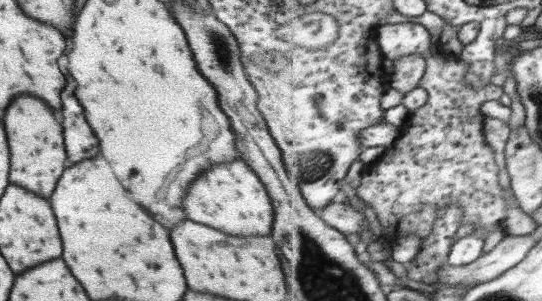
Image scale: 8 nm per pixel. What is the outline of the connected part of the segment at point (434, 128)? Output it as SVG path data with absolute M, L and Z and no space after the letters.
M412 22L384 24L379 28L379 44L381 50L383 51L384 58L390 59L391 61L394 58L408 56L412 53L420 53L426 57L426 72L422 77L422 80L420 80L419 86L428 90L429 98L428 102L426 102L420 110L416 110L411 113L406 121L406 124L402 126L402 135L392 145L387 147L386 152L380 156L379 160L374 164L373 169L370 169L362 174L360 185L356 188L356 194L358 194L366 205L372 207L372 210L376 211L376 217L378 217L378 221L382 223L382 227L386 229L386 233L395 239L400 237L400 235L404 232L416 233L420 235L422 240L426 239L426 236L430 235L430 233L432 233L432 229L435 228L436 220L439 220L439 210L448 205L456 205L456 203L464 209L462 224L473 224L475 232L480 234L480 237L484 237L485 239L485 237L490 234L490 231L494 229L502 230L504 231L504 235L508 236L508 233L505 232L507 230L505 227L507 201L505 199L504 190L502 190L502 186L500 186L500 178L498 178L500 168L498 168L498 164L494 162L494 150L486 144L486 138L484 138L484 132L482 132L482 122L484 122L484 116L482 116L482 112L480 112L480 106L482 106L482 103L489 100L500 100L500 96L504 96L504 88L502 88L502 85L496 86L496 84L488 84L488 86L484 86L484 88L476 90L476 86L472 86L472 84L467 80L468 64L466 64L466 62L456 62L454 58L436 58L436 56L432 54L432 35L430 35L430 30L422 26L422 24Z

